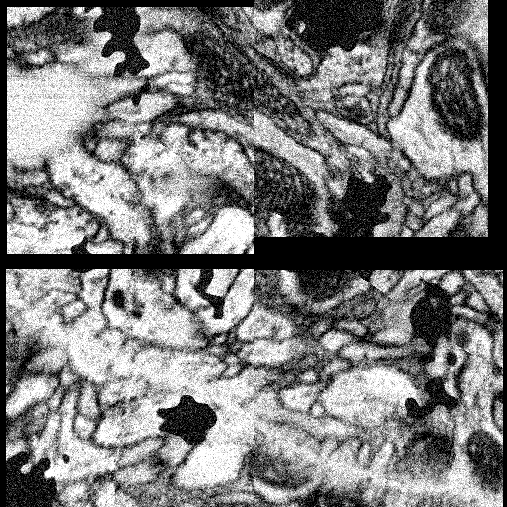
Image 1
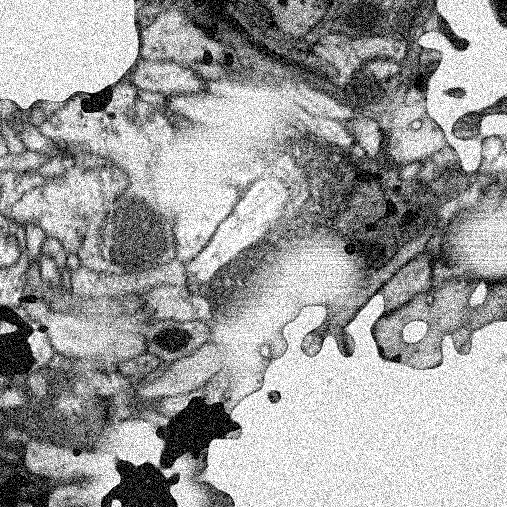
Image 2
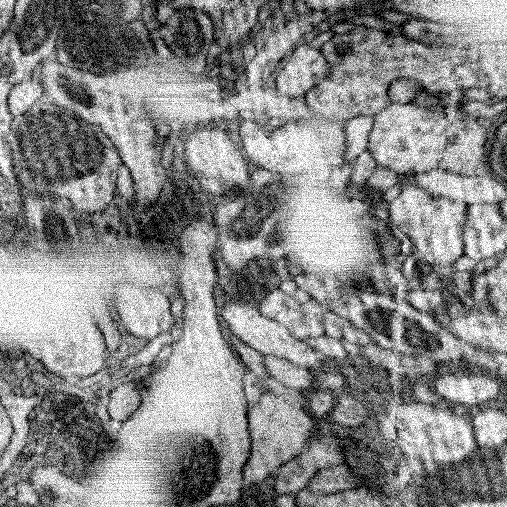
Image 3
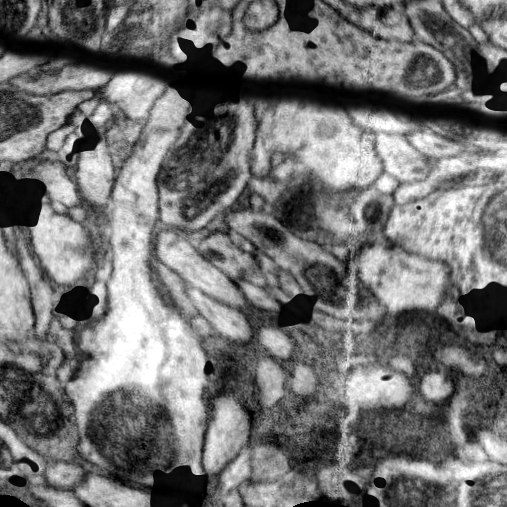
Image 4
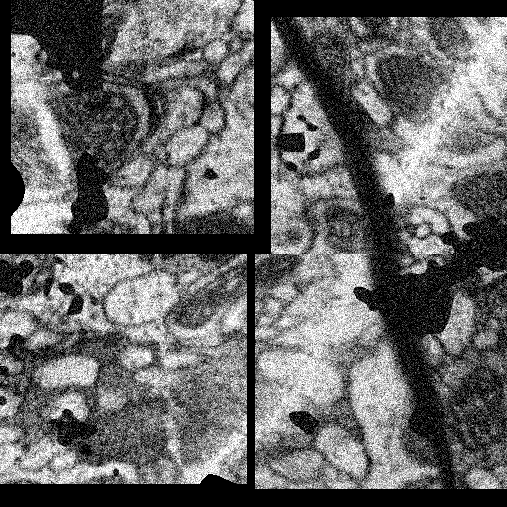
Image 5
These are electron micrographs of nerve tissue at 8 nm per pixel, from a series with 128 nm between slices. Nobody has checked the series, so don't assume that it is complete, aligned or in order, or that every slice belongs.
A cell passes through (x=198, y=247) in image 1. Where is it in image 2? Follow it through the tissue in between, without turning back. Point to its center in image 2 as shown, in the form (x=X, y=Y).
(x=198, y=221)

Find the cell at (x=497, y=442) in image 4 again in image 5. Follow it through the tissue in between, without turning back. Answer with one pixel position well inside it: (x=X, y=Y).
(x=41, y=453)

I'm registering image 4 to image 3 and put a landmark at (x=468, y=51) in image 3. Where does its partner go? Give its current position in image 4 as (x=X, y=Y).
(x=383, y=49)

